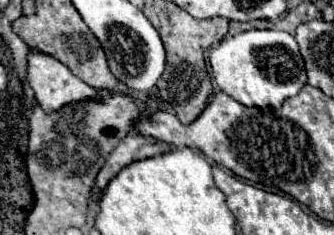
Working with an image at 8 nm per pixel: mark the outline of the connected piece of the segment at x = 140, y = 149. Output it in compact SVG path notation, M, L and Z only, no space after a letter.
M127 135L115 149L113 153L107 157L107 163L103 165L103 169L99 171L95 185L91 189L91 199L99 201L103 189L107 187L107 183L127 165L131 165L133 161L141 161L147 157L157 157L161 153L167 151L167 143L155 141L151 137L143 137L143 135Z

